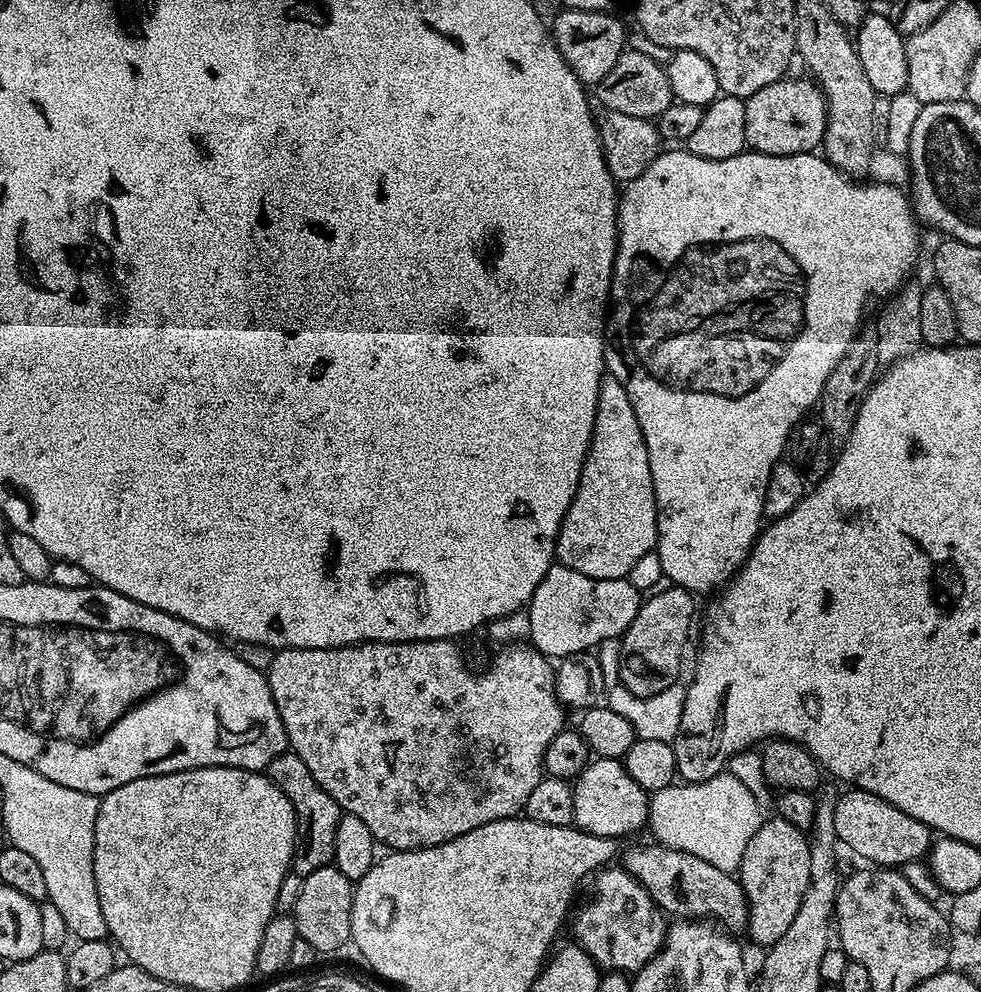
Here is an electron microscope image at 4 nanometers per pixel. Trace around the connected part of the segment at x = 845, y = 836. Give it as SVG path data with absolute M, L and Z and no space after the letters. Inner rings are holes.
M848 790L840 801L832 804L832 813L837 841L857 852L864 862L872 866L903 866L919 861L934 843L931 828L869 792Z

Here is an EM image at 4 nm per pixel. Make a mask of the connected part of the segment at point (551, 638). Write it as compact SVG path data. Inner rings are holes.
M628 578L596 580L596 624L540 624L540 636L530 637L531 647L549 658L567 658L578 652L595 649L604 640L623 637L642 603L642 596L636 593L632 582Z

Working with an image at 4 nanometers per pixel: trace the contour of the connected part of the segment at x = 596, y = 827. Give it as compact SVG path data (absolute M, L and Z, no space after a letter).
M593 759L585 772L576 777L572 793L574 824L584 832L624 838L627 832L636 832L648 824L649 793L630 778L620 760Z

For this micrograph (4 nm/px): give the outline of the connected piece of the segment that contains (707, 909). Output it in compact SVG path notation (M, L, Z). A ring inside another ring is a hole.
M659 842L651 843L625 851L622 867L650 894L657 908L672 918L711 918L728 930L747 929L748 899L733 873L718 870L718 866L710 866L710 862L694 858L694 854L667 848Z

